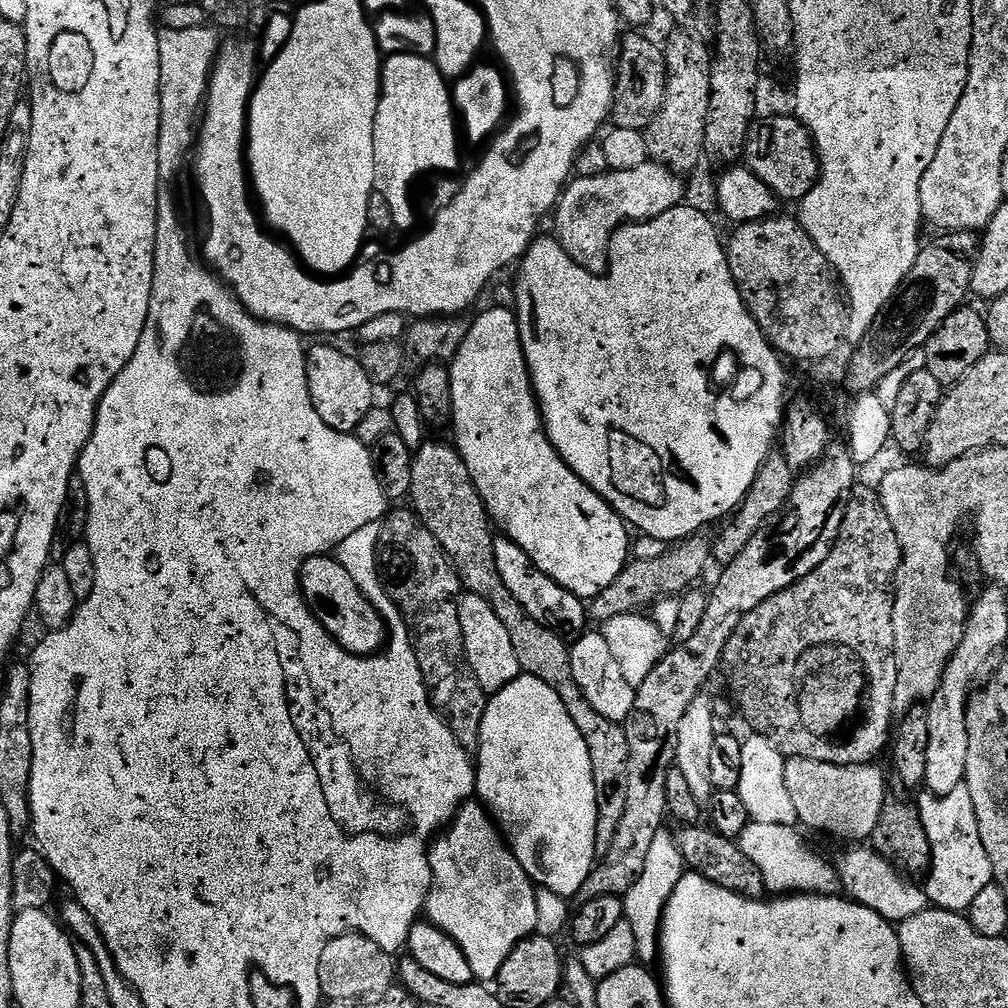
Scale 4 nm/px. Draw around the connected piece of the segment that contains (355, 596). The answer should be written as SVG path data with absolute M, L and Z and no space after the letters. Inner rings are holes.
M331 555L312 556L305 562L300 571L300 593L308 603L308 609L316 615L316 621L350 654L375 656L385 647L389 634L384 619L379 616L378 610L366 600L357 583Z

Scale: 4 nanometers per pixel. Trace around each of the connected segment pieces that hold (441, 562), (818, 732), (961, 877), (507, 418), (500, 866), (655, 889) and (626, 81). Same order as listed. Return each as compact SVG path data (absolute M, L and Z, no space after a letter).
M407 507L389 511L385 515L381 526L381 537L378 538L377 562L380 564L380 576L390 598L397 604L408 624L408 631L412 634L412 645L416 648L418 666L422 666L424 685L428 687L428 697L432 699L432 707L438 715L450 726L454 738L463 748L475 749L480 742L482 718L486 714L489 697L478 686L478 678L474 678L474 670L470 670L470 662L466 658L466 646L462 638L462 622L458 622L458 602L462 595L462 585L456 567L448 561L448 555L442 546L426 530L415 511Z
M864 482L857 483L852 501L848 503L836 545L830 550L826 562L822 562L822 566L806 574L806 578L802 578L794 586L774 594L774 598L766 598L766 602L750 610L750 614L746 614L742 622L738 622L738 630L730 634L722 661L722 676L724 672L725 678L728 679L728 688L732 691L745 722L752 727L751 731L755 735L765 736L785 758L797 756L803 760L816 760L820 764L870 764L877 759L876 755L883 748L885 751L889 747L890 737L894 732L894 690L898 682L892 598L896 571L899 568L900 543L894 534L894 526L882 506L877 489L867 488Z
M963 783L945 796L924 794L918 800L918 807L932 851L932 866L926 873L928 884L923 885L928 903L947 912L967 913L980 891L993 883L990 857L986 855L986 846L982 846L982 838L978 834L978 818L974 814L970 790Z
M488 306L488 309L477 320L473 319L469 323L468 333L458 354L450 362L450 371L452 374L452 423L450 428L451 431L456 431L454 447L459 452L462 462L466 462L466 470L470 470L470 478L482 498L484 508L488 511L493 525L509 540L522 546L522 550L526 550L526 554L532 559L534 566L538 566L538 570L542 570L550 578L554 578L554 582L558 582L558 586L570 590L581 600L590 602L598 594L602 594L606 590L606 586L610 586L610 582L614 582L614 578L618 578L618 574L622 574L625 564L629 563L628 532L630 533L630 528L626 521L612 509L611 504L603 500L589 484L582 482L582 478L578 478L578 474L574 474L574 470L570 470L570 466L560 457L558 450L550 442L544 429L544 420L540 416L540 406L536 402L536 392L532 388L532 379L528 373L528 363L524 357L524 347L520 337L520 324L516 320L515 311L511 308Z
M465 802L461 804L459 810L456 811L456 816L452 819L450 827L447 830L441 831L433 839L430 845L428 861L430 862L430 870L432 871L432 889L428 891L426 901L427 923L438 926L450 938L454 938L454 942L460 947L462 954L466 954L466 962L477 981L495 981L496 975L502 970L502 962L506 962L506 958L510 958L510 950L514 950L514 946L518 946L518 942L522 942L526 937L536 932L536 927L538 926L537 885L533 884L532 878L526 874L526 870L522 870L518 858L512 853L512 849L509 848L507 839L502 835L496 821L492 819L488 809L479 802Z
M668 830L654 834L654 842L646 857L646 867L642 869L642 878L630 886L622 899L624 901L624 918L634 930L636 939L636 955L645 965L657 963L660 950L660 923L664 921L664 911L668 905L670 894L674 894L674 886L683 878L686 871L683 855L676 844L676 837Z
M627 36L618 44L618 87L612 97L610 120L615 127L643 133L662 110L668 67L664 64L663 51L659 47L655 48L646 37Z

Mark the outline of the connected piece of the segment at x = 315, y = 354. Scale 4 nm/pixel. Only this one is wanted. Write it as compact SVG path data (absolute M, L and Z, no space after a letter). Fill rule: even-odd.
M328 344L309 347L307 353L306 378L314 410L318 410L318 418L322 418L322 422L334 430L355 433L355 428L367 418L372 408L374 386L370 378L366 378L366 370L362 370L355 355L347 356L342 349L331 348Z

